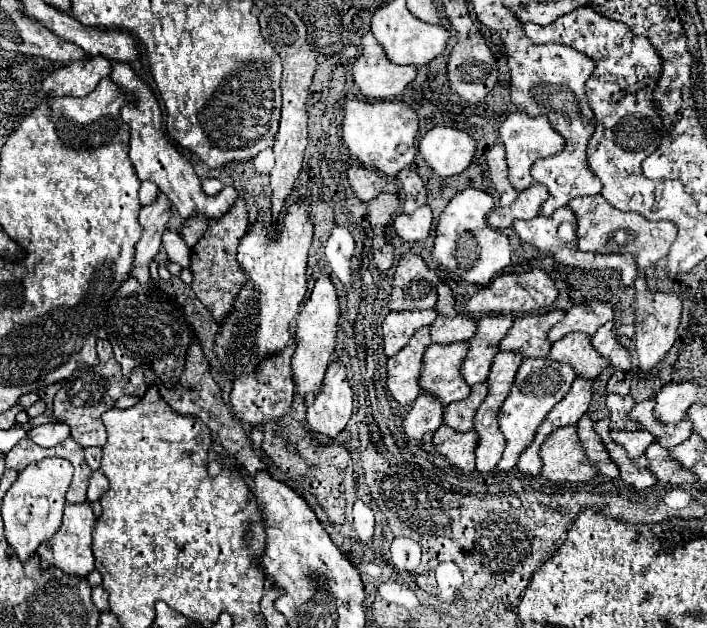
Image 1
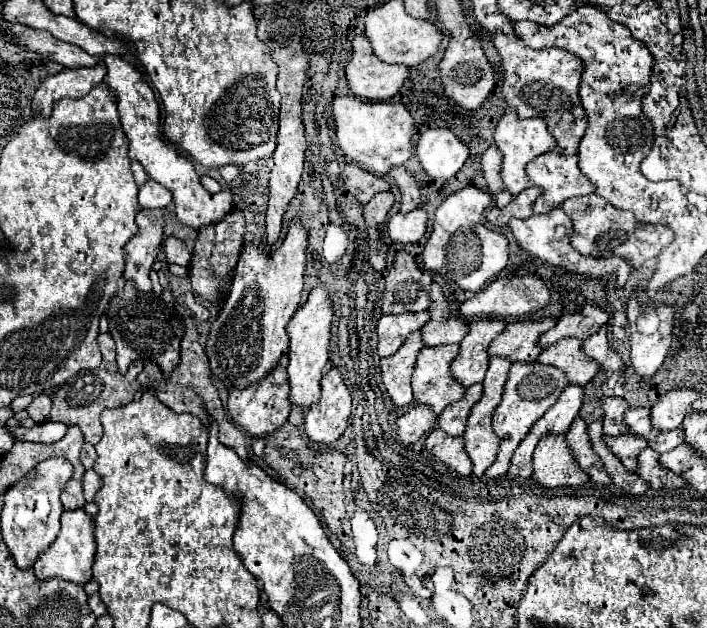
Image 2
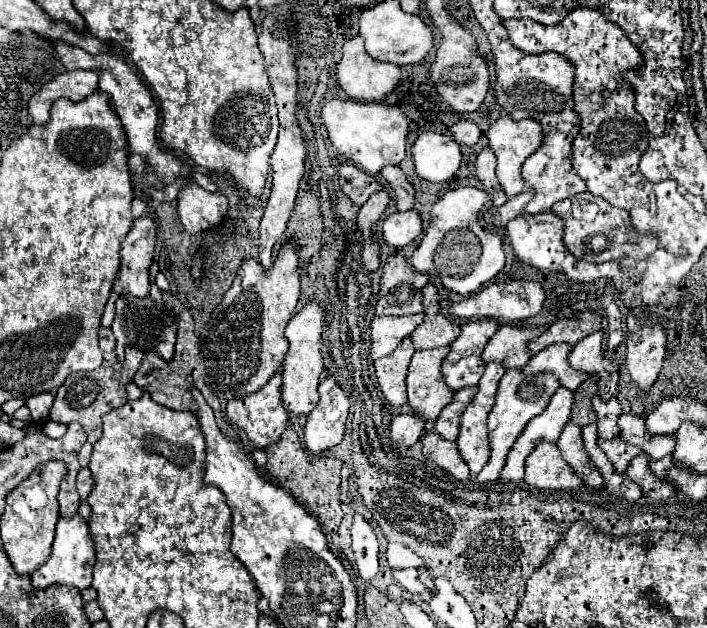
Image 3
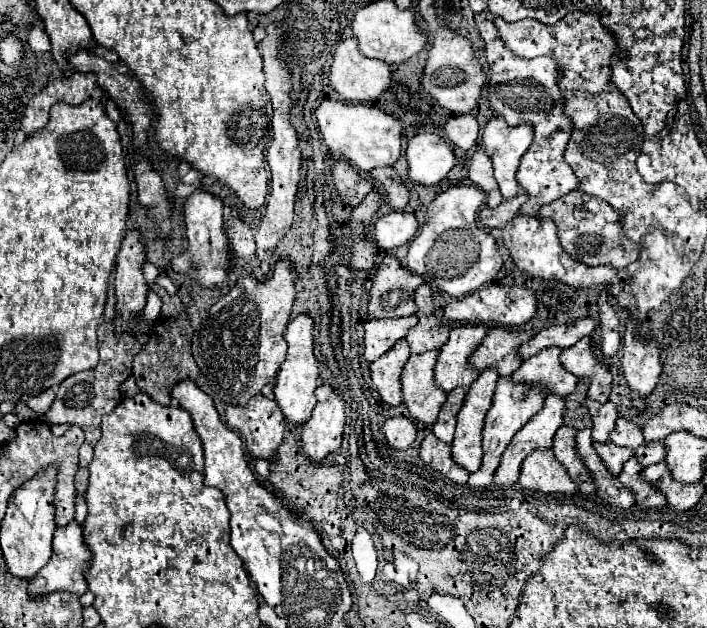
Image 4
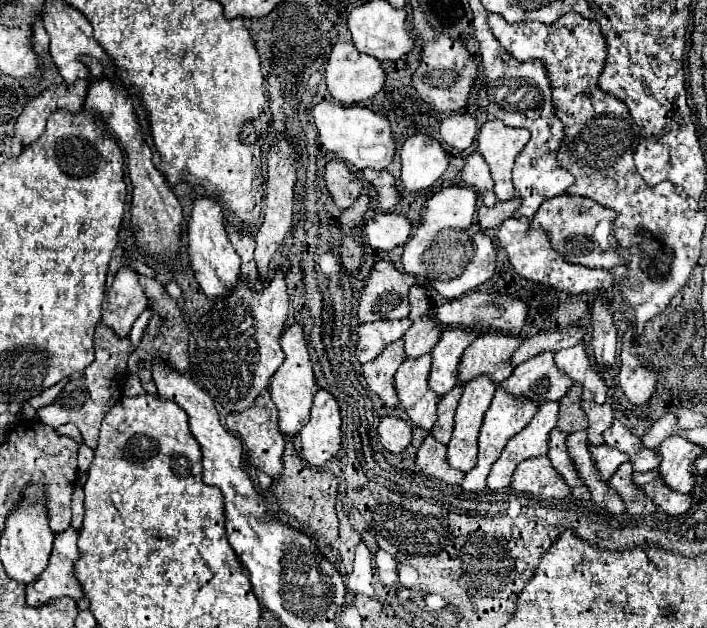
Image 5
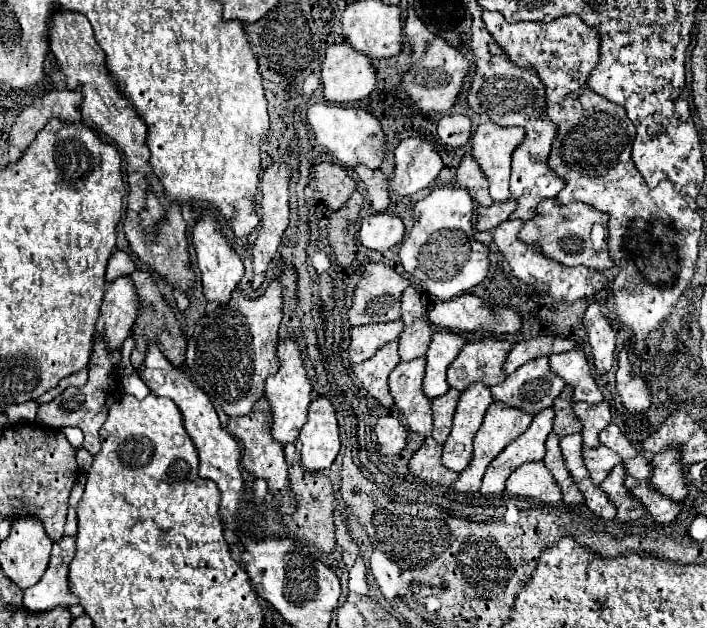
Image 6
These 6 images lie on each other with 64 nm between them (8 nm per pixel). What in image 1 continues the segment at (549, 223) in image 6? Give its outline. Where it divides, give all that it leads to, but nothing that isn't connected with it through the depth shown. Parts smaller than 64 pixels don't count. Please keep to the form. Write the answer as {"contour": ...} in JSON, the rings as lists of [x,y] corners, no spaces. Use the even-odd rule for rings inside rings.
{"contour":[[[600,194],[586,196],[586,198],[574,198],[568,202],[568,208],[574,212],[578,220],[578,248],[582,252],[594,252],[594,254],[632,254],[636,258],[636,264],[640,270],[650,268],[656,260],[662,260],[672,242],[676,240],[676,226],[672,222],[650,222],[634,212],[620,212],[614,206],[608,204],[606,198]]]}

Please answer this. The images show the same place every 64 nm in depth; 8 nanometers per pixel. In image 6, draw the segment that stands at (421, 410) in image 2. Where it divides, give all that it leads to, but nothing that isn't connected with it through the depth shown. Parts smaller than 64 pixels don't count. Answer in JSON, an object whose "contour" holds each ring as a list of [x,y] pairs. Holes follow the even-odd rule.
{"contour":[[[382,416],[376,422],[376,436],[378,436],[380,454],[396,456],[404,448],[408,430],[402,426],[400,420],[396,420],[392,416]]]}

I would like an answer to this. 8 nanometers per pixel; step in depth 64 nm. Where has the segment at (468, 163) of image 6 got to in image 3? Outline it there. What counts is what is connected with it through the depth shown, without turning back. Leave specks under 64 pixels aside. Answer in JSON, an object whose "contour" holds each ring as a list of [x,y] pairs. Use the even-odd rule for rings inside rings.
{"contour":[[[484,148],[480,154],[478,154],[478,158],[476,158],[476,162],[474,162],[474,170],[476,170],[476,178],[484,184],[484,190],[490,194],[490,198],[492,198],[492,206],[494,208],[498,208],[498,206],[502,206],[508,198],[506,198],[506,194],[502,192],[502,188],[500,188],[500,184],[498,184],[498,178],[496,178],[496,158],[494,158],[494,152],[490,150],[490,148]]]}

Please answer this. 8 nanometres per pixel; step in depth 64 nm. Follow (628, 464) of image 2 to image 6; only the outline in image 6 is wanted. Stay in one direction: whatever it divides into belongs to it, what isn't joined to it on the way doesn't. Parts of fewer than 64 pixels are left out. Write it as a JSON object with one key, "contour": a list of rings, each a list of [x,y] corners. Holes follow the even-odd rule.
{"contour":[[[598,446],[598,448],[582,448],[582,458],[584,464],[590,472],[590,478],[594,484],[602,482],[602,478],[606,478],[606,474],[620,464],[622,460],[618,458],[618,454],[614,454],[610,448],[606,446]]]}

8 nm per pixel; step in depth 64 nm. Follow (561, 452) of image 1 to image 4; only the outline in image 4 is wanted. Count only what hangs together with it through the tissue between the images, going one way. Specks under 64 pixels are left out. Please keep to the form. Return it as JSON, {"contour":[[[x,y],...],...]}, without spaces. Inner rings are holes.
{"contour":[[[552,450],[534,452],[522,462],[518,486],[542,494],[566,494],[566,496],[572,496],[578,490],[578,486],[570,482],[566,470],[562,470],[562,464],[554,460]]]}

